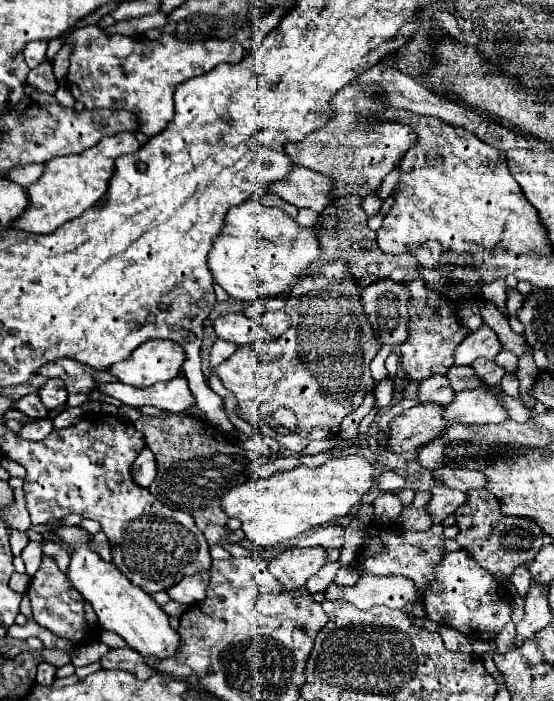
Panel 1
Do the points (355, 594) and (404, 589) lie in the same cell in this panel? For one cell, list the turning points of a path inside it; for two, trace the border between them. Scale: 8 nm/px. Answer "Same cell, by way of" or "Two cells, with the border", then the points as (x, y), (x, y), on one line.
Same cell, by way of (380, 586)

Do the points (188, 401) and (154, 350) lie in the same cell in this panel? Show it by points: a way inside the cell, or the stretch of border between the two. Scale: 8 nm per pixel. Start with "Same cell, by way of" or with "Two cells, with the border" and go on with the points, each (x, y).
Two cells, with the border (117, 381), (130, 386), (136, 386), (139, 389), (146, 389), (150, 386), (155, 386), (157, 383), (177, 378), (183, 373)

